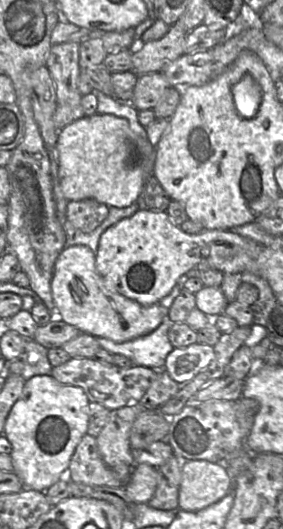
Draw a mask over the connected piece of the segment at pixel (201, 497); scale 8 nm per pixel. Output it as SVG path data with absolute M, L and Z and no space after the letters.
M206 460L182 461L179 509L202 510L231 491L231 479L223 463Z

